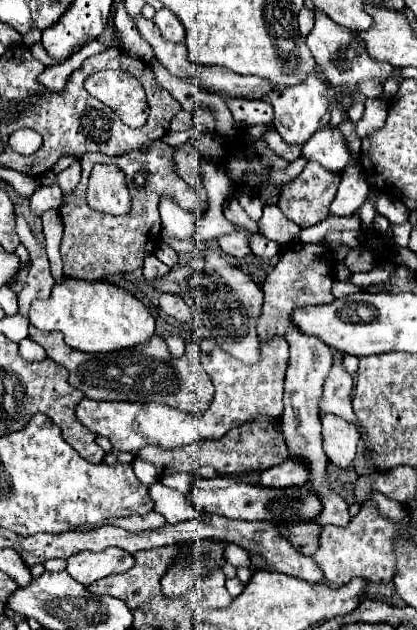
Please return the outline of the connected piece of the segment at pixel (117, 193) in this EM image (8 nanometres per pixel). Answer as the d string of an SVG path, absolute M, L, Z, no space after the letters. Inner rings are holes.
M97 164L89 178L87 202L91 208L115 216L129 212L131 196L123 170L119 170L115 164Z

